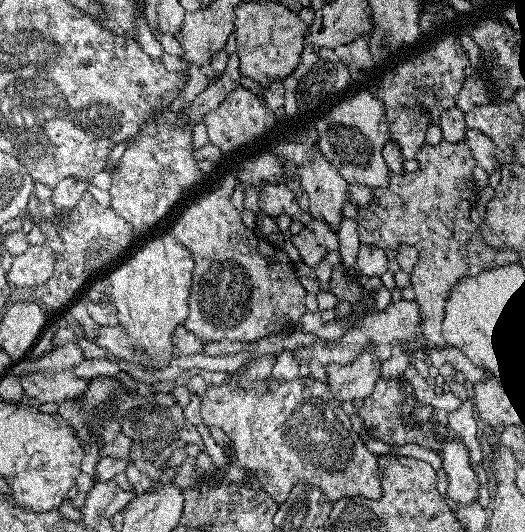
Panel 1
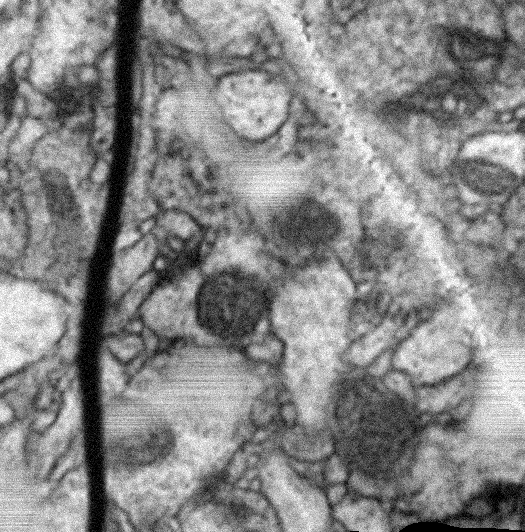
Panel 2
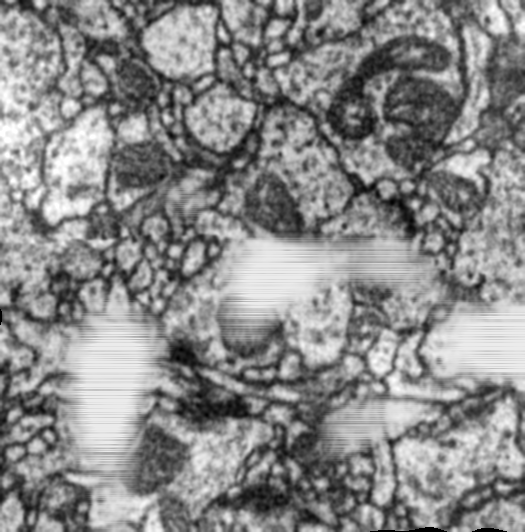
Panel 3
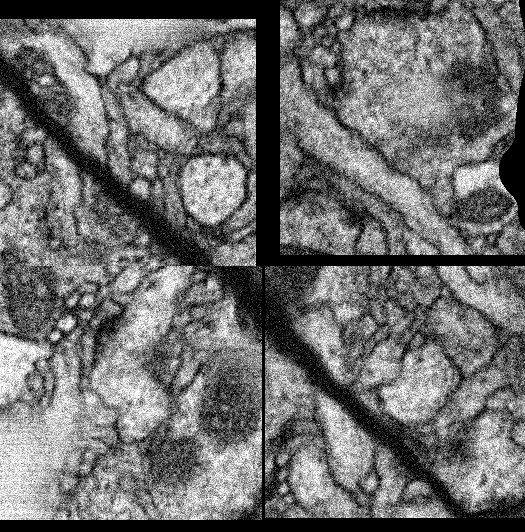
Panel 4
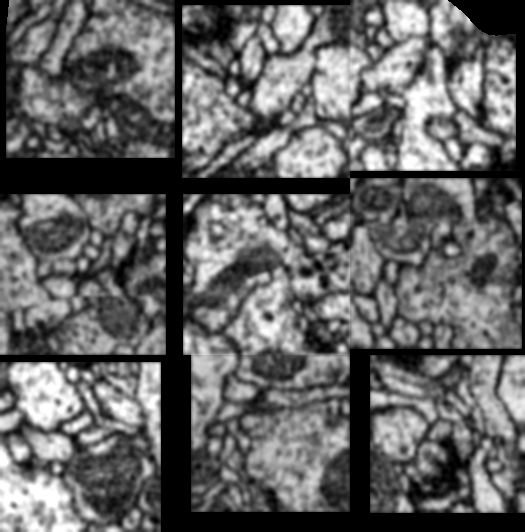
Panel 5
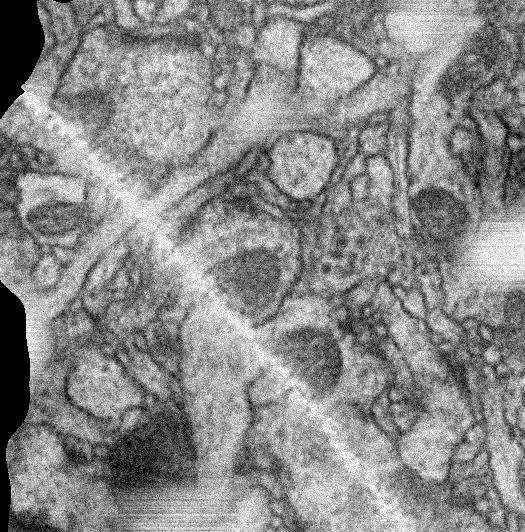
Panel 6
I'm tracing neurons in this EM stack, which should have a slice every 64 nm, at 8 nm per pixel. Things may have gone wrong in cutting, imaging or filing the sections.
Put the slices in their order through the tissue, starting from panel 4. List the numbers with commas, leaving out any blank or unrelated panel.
4, 6, 2, 5, 1, 3

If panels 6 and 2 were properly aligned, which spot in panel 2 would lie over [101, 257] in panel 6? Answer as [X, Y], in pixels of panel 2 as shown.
[431, 213]

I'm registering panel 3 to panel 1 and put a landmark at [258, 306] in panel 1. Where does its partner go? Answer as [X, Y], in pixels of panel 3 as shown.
[212, 332]

